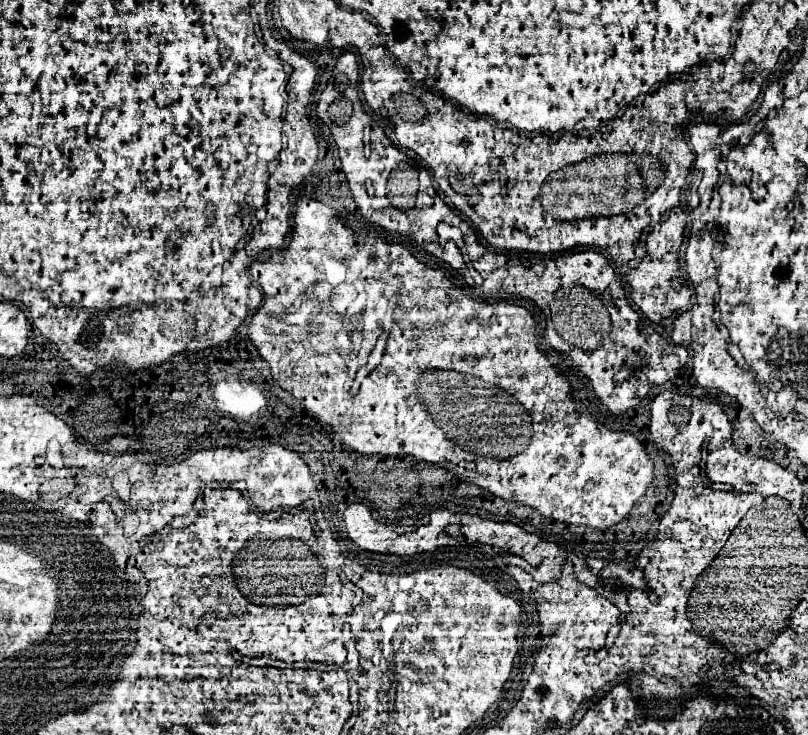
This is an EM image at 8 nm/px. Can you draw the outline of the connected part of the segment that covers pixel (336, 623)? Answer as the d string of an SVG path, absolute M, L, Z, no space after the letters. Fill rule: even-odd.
M324 591L320 595L308 597L300 605L286 607L266 607L250 603L246 597L246 609L226 609L226 621L262 621L262 629L270 629L270 639L250 637L250 657L268 655L272 659L282 659L286 663L294 661L324 661L340 667L346 662L347 649L344 646L344 623L348 613L354 609L354 591Z

